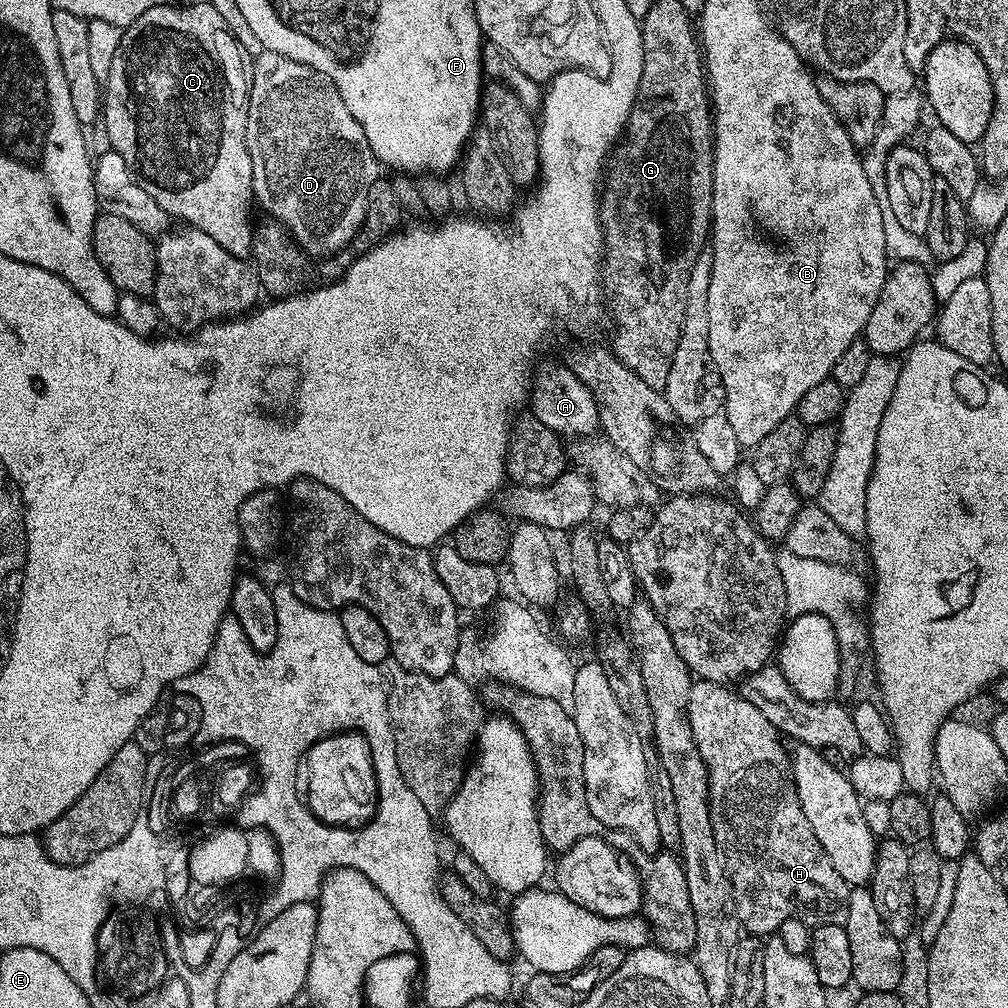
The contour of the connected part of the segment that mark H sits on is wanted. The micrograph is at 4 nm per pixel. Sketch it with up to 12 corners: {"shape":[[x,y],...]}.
{"shape":[[693,683],[708,810],[736,913],[843,924],[781,733],[739,691]]}

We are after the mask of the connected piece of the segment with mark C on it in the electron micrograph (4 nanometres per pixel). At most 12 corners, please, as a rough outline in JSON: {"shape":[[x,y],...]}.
{"shape":[[207,2],[123,29],[102,127],[137,182],[252,256],[250,76]]}

